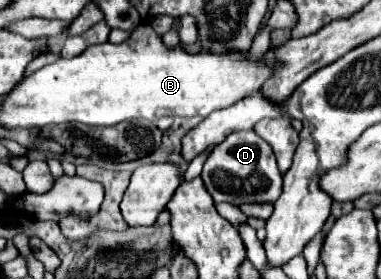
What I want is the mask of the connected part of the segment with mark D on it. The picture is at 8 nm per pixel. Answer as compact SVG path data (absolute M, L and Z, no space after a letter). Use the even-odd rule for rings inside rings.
M254 130L234 132L218 144L204 164L202 180L214 202L230 202L234 206L262 202L272 204L282 192L282 174L278 172L274 152Z

